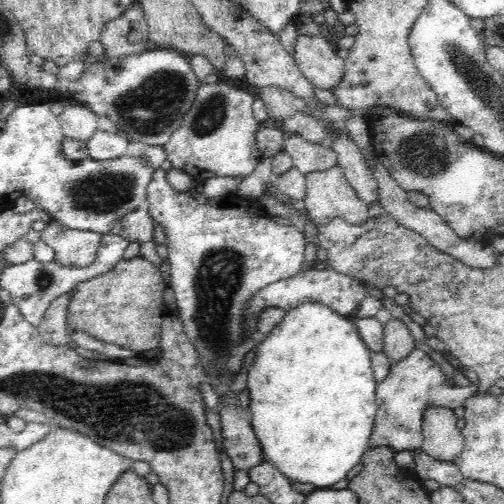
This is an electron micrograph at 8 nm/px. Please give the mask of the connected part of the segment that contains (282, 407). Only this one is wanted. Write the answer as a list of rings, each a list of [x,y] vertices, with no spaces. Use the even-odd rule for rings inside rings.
[[[322,304],[294,308],[258,346],[246,382],[246,388],[250,390],[252,430],[264,460],[272,464],[280,476],[286,480],[308,482],[318,490],[330,490],[332,484],[344,480],[348,470],[362,462],[362,456],[370,450],[370,438],[378,414],[378,380],[374,378],[370,360],[370,350],[358,336],[354,322],[338,316]]]

